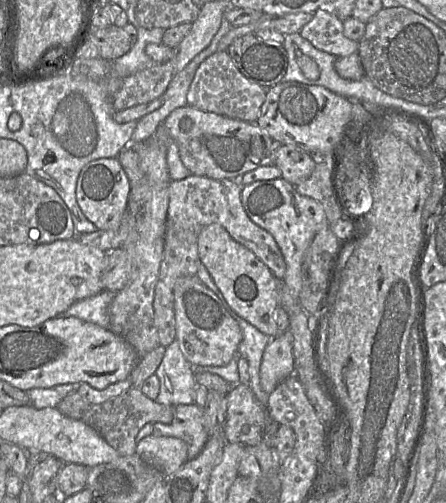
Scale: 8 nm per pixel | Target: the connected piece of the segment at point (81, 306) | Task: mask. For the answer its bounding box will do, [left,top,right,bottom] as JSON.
[63,290,117,328]

